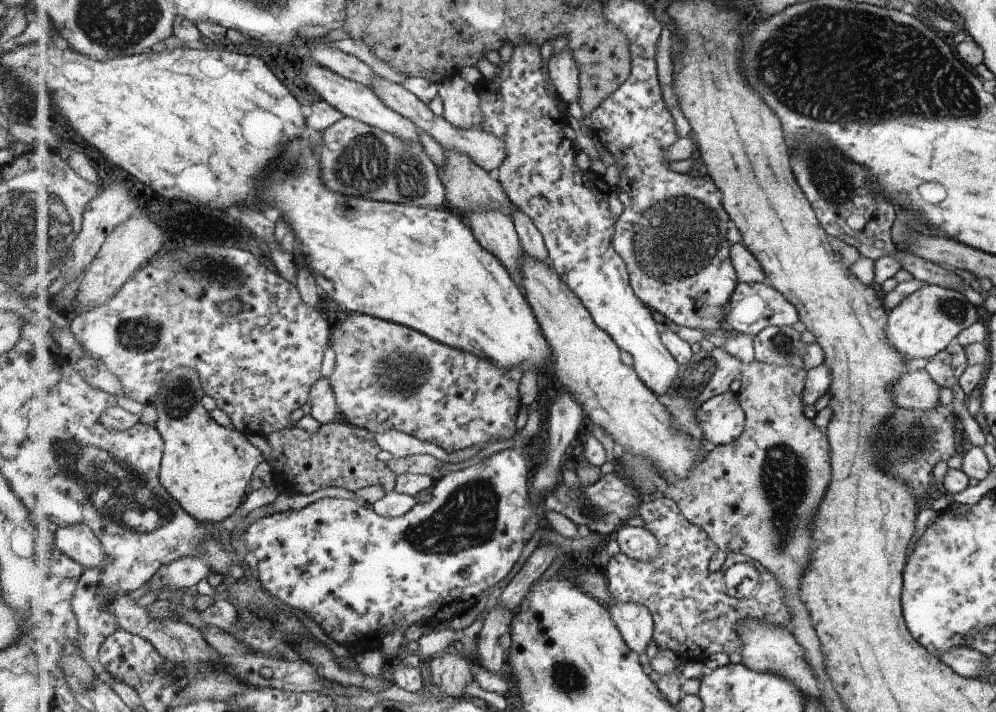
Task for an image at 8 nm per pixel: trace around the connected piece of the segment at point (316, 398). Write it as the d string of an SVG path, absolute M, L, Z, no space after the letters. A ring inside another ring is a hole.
M321 377L313 386L310 398L311 415L322 425L340 419L338 402L330 378Z

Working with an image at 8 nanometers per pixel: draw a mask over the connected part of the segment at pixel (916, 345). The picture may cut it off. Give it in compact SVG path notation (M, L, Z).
M925 283L888 311L885 332L893 348L904 356L905 361L912 358L929 360L949 345L961 329L977 320L980 318L976 307L965 298L963 292Z

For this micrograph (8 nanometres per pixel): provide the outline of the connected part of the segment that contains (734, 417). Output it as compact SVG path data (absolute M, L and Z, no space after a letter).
M731 391L703 403L696 412L696 419L713 447L736 441L745 432L747 424L739 395Z

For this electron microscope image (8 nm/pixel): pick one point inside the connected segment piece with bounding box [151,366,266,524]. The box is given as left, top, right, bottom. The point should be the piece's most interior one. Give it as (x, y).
(206, 467)

